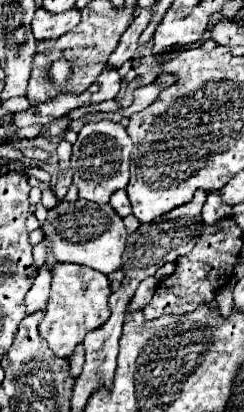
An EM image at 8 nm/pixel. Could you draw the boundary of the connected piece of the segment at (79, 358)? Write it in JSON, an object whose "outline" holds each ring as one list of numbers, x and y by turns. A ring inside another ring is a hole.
{"outline":[[82,344,76,348,76,352,74,352,74,356,72,356,69,360,70,365,70,375,73,378,77,378,82,371,83,365,85,361,85,351,82,348]]}

